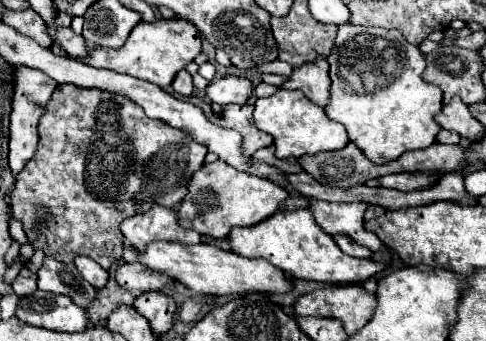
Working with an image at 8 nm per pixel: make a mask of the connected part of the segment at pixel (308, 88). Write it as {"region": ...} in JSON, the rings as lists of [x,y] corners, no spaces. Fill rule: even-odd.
{"region":[[[320,59],[318,63],[306,63],[306,67],[296,67],[294,75],[282,88],[300,89],[312,103],[326,109],[330,103],[330,85],[332,81],[328,73],[328,63]]]}

